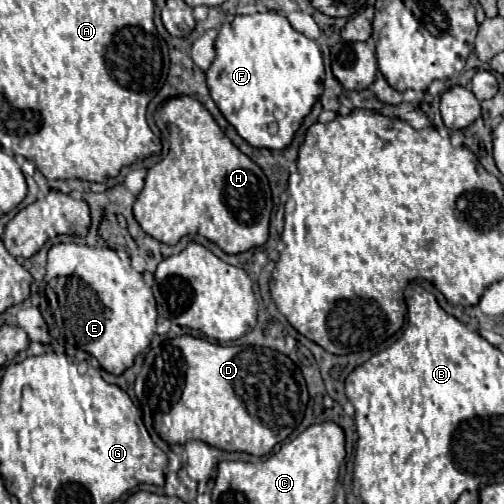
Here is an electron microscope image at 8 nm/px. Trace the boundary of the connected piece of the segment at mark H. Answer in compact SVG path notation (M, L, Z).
M170 98L154 118L161 127L164 160L148 170L146 184L134 202L134 218L142 230L164 244L178 244L182 236L200 232L226 254L262 246L268 240L272 200L260 166L230 142L196 98Z

